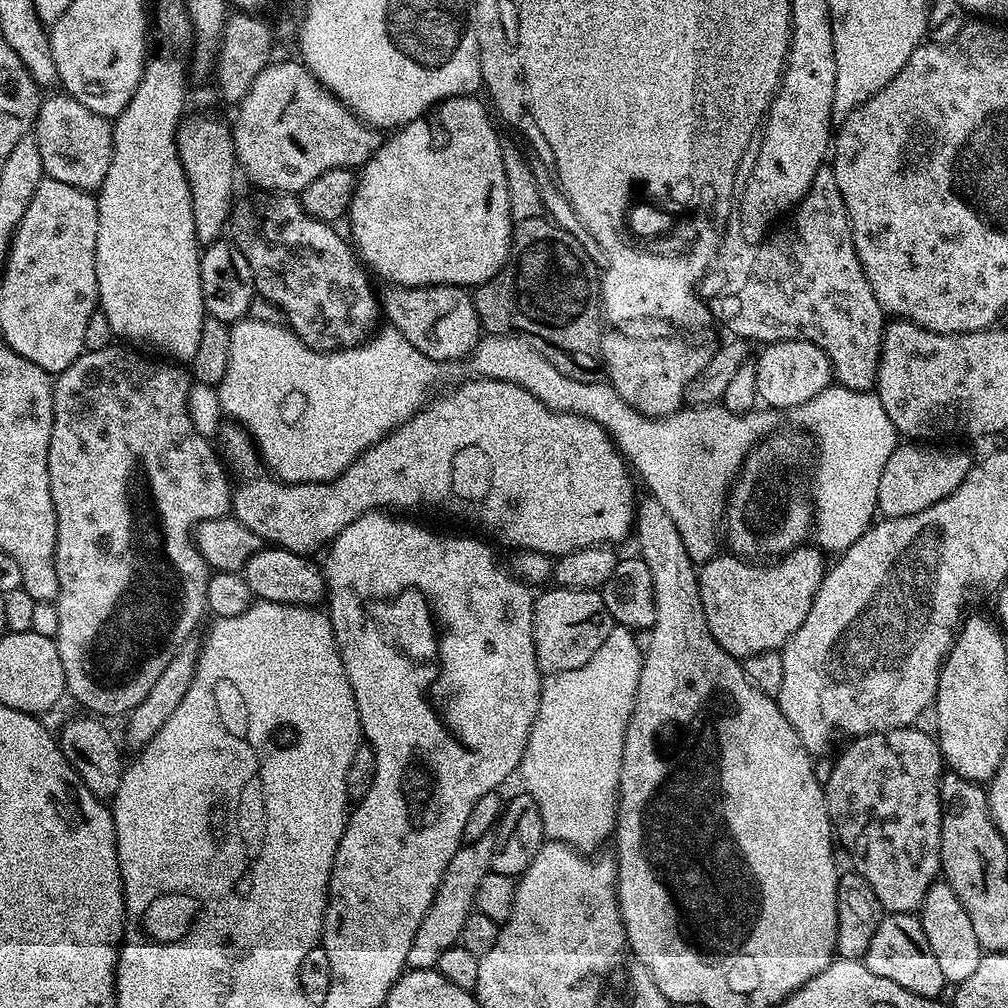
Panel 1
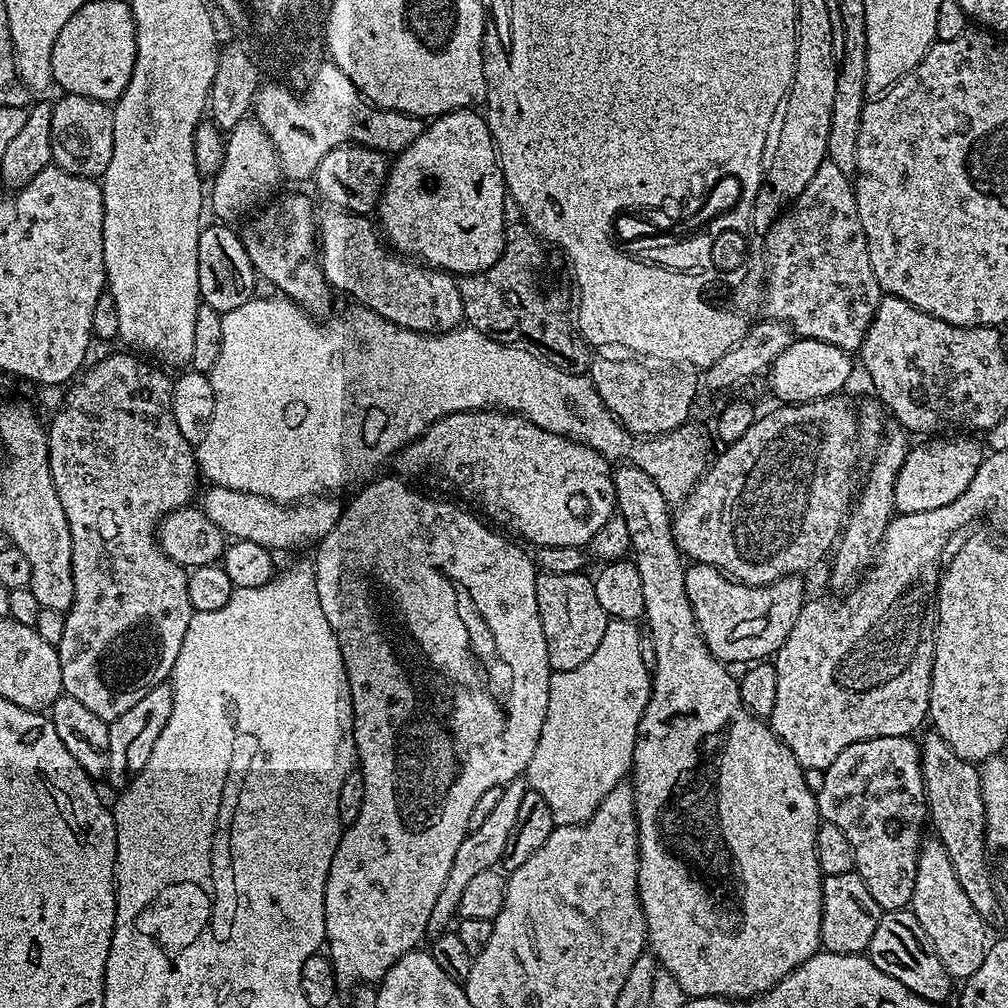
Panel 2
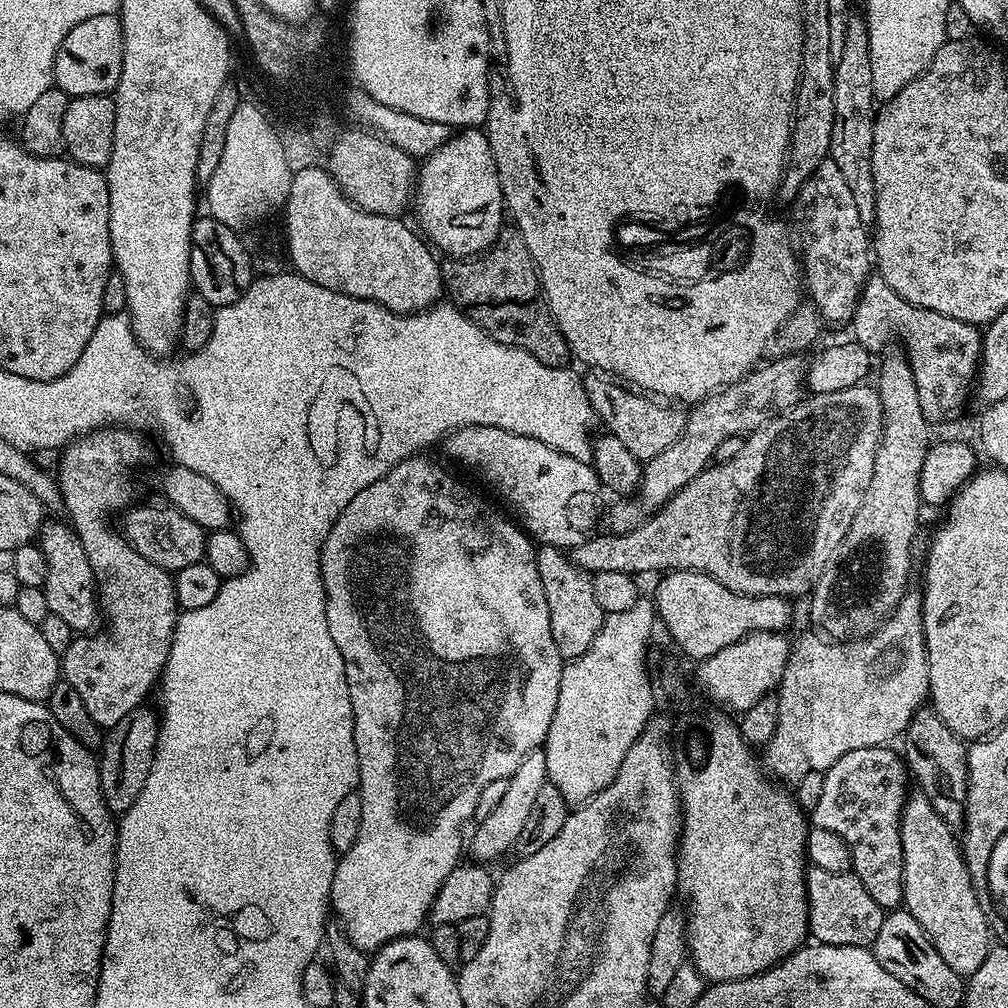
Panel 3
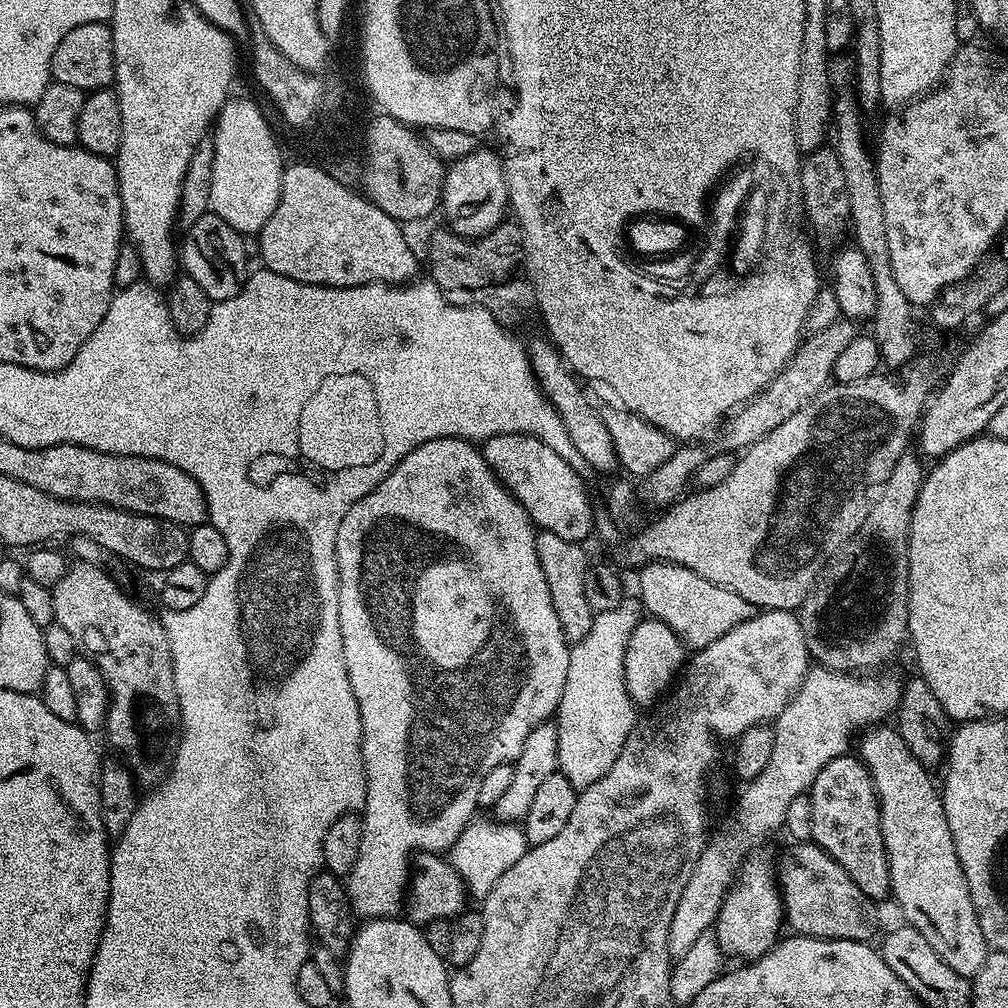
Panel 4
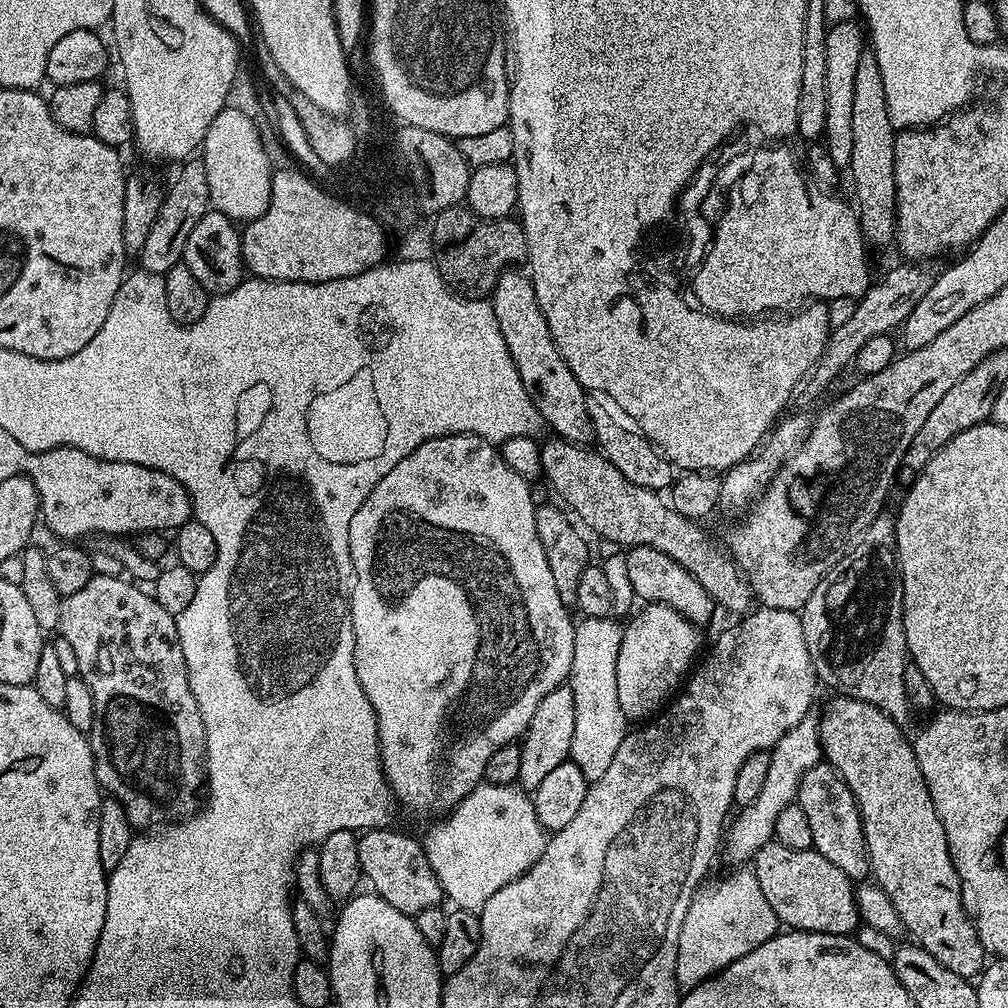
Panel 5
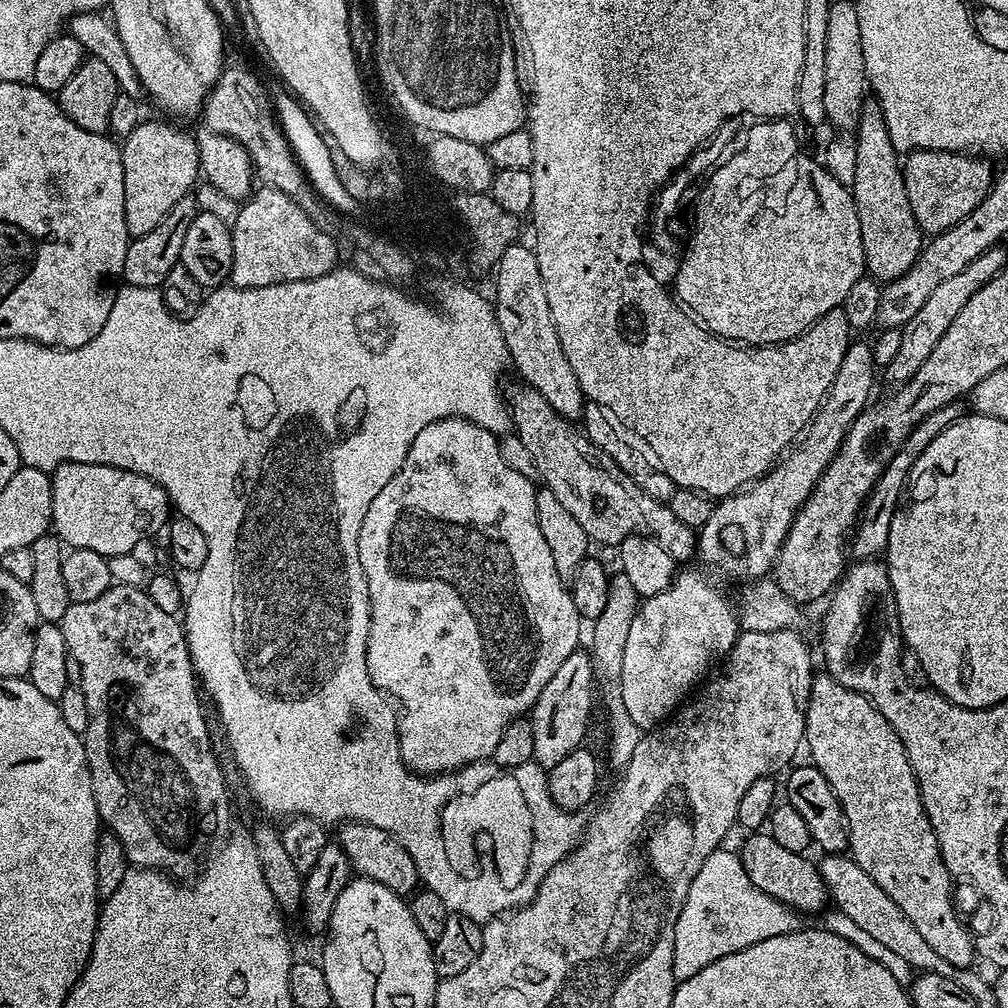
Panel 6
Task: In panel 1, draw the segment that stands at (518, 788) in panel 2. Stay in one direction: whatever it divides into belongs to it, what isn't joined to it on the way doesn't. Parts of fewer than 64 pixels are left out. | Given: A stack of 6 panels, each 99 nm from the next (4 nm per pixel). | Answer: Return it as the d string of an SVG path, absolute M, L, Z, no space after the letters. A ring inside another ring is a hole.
M489 834L461 843L460 849L450 858L446 870L442 874L442 882L434 894L434 902L430 902L430 910L426 910L426 918L422 918L422 926L418 926L418 934L414 934L414 942L410 946L407 967L435 968L438 958L446 954L458 943L462 934L462 926L468 915L474 911L478 885L486 874L492 871L494 858L494 835Z

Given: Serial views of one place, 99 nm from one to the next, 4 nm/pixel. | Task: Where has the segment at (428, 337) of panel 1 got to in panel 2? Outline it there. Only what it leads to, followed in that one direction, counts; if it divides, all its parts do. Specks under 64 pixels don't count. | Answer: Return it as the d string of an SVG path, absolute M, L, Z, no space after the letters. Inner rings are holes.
M328 210L324 217L319 217L318 259L329 286L337 293L345 292L352 299L349 301L355 302L359 307L374 310L374 314L382 314L382 318L398 326L427 336L437 336L461 327L464 311L457 277L451 272L441 272L438 268L429 268L420 262L409 262L385 243L377 225L373 221L371 224L368 219L364 214L339 210Z

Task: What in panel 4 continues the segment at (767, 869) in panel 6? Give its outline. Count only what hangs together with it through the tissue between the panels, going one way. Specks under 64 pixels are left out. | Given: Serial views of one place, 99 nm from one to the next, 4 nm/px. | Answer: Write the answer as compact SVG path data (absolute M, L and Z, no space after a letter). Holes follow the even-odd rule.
M811 842L793 843L778 860L778 883L780 898L784 901L784 919L787 927L797 936L813 936L819 940L863 940L871 941L880 916L876 913L877 901L872 900L856 883L833 856L828 856L818 845Z

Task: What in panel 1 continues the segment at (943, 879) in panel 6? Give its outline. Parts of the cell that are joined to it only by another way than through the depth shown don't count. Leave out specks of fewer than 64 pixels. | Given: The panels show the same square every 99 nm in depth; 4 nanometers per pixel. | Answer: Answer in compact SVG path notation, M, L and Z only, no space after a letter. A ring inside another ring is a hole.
M946 882L932 884L924 904L918 910L918 919L926 934L926 942L930 942L930 950L934 950L934 959L938 961L945 981L952 986L966 982L966 978L970 978L978 966L982 949L978 934L974 934L970 914L966 914L962 902L958 902L958 894L954 894Z

